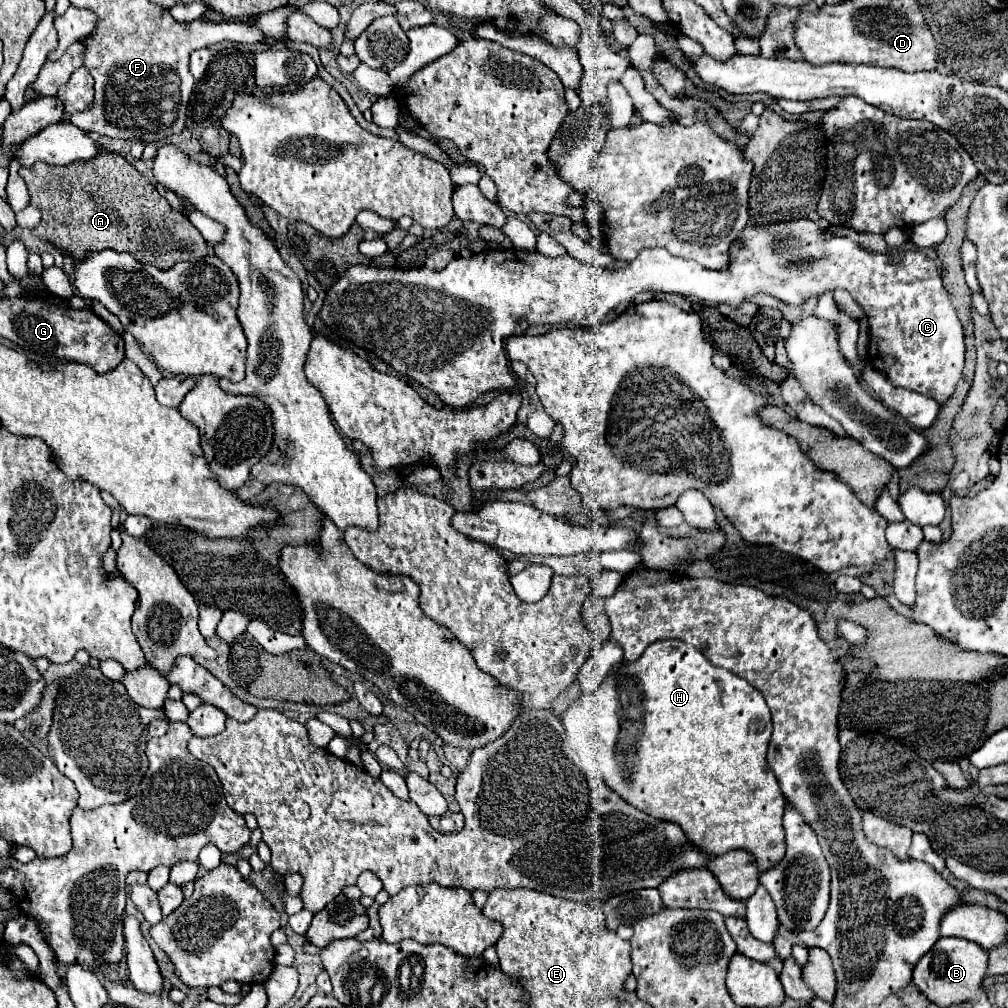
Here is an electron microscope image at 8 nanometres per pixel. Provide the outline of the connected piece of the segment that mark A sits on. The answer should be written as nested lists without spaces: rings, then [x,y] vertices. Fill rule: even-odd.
[[[100,152],[88,164],[76,162],[68,166],[36,162],[32,168],[20,168],[18,174],[30,190],[30,204],[42,212],[40,224],[32,228],[34,236],[70,252],[74,260],[84,260],[88,252],[110,248],[128,252],[142,264],[168,270],[178,262],[198,262],[208,252],[206,240],[190,220],[174,210],[156,186],[120,154]]]

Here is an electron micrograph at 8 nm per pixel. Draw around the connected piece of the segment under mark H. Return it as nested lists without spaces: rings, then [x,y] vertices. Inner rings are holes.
[[[660,640],[660,642],[650,644],[636,662],[630,662],[630,664],[618,668],[618,672],[614,672],[614,676],[608,674],[608,678],[600,684],[600,688],[596,692],[578,696],[578,700],[562,714],[562,724],[568,732],[568,736],[588,738],[590,742],[596,744],[596,762],[602,770],[602,778],[616,794],[620,794],[628,804],[632,804],[634,808],[638,808],[644,814],[650,814],[658,820],[680,824],[680,828],[684,830],[690,844],[696,846],[698,852],[702,852],[704,856],[714,858],[714,856],[720,856],[728,850],[742,848],[742,850],[748,850],[756,858],[760,872],[776,866],[784,858],[786,836],[784,836],[782,816],[784,816],[786,800],[784,800],[784,794],[778,786],[776,776],[770,772],[768,762],[766,762],[768,742],[770,742],[770,734],[772,734],[770,710],[764,702],[764,696],[750,682],[746,682],[744,678],[736,676],[730,670],[724,670],[724,668],[710,664],[700,650],[692,648],[690,644],[684,644],[682,640]]]

